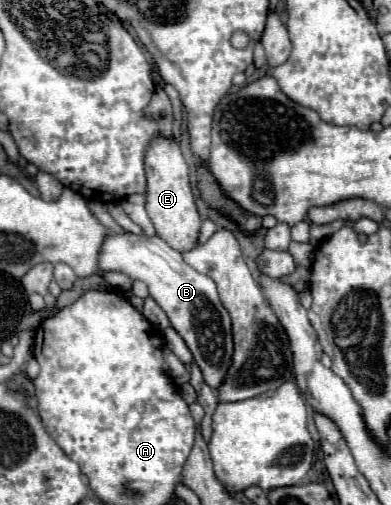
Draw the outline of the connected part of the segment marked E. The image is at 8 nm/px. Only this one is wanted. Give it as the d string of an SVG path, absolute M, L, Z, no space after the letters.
M165 137L153 139L145 155L145 173L147 173L147 213L155 225L157 235L179 253L191 251L199 243L201 217L189 185L189 167L181 155L179 145Z

